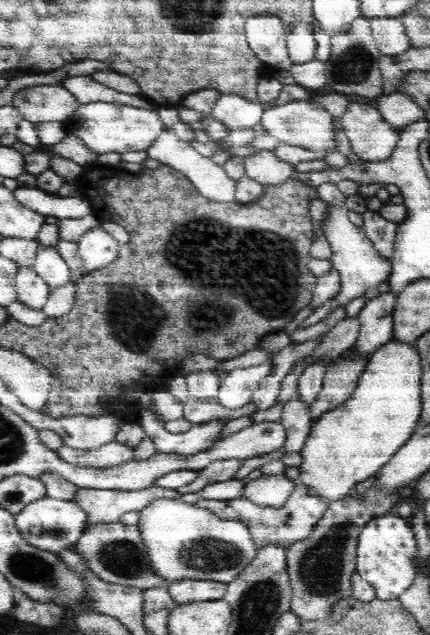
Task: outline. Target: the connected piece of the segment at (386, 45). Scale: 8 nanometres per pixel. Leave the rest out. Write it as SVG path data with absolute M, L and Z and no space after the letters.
M369 18L369 26L381 55L400 55L411 47L408 34L400 18Z

